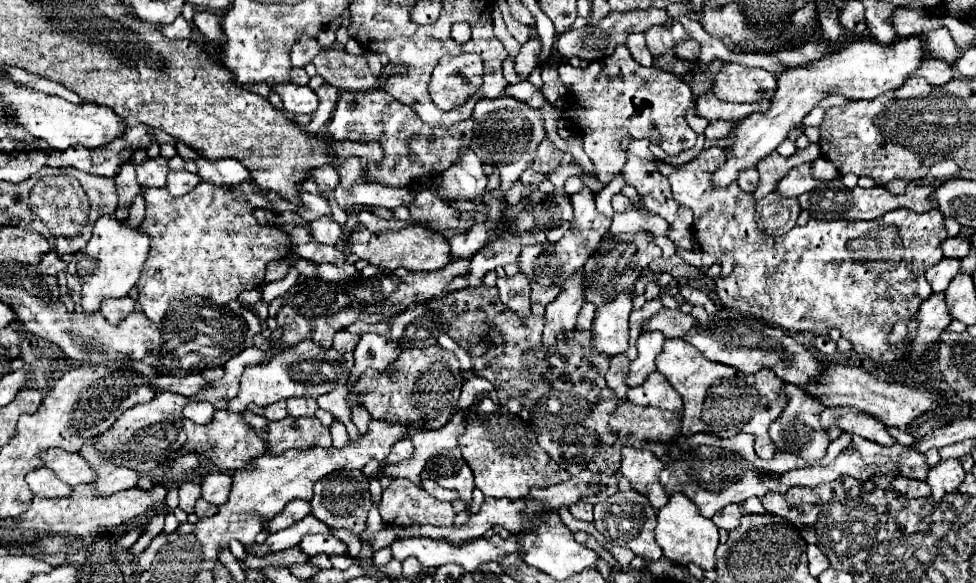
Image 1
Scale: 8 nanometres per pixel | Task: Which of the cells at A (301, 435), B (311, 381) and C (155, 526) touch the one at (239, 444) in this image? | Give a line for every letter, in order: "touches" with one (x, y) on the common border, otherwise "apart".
A: touches (255, 432)
B: touches (232, 411)
C: apart

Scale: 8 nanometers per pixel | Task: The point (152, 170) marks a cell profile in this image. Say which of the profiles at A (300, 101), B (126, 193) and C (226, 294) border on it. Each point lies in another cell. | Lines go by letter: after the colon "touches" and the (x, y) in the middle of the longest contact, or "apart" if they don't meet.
A: apart
B: touches (137, 178)
C: touches (154, 187)

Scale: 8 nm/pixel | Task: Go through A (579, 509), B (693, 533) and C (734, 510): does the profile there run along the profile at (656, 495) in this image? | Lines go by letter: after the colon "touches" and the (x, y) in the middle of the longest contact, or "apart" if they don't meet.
A: apart
B: touches (665, 504)
C: apart

